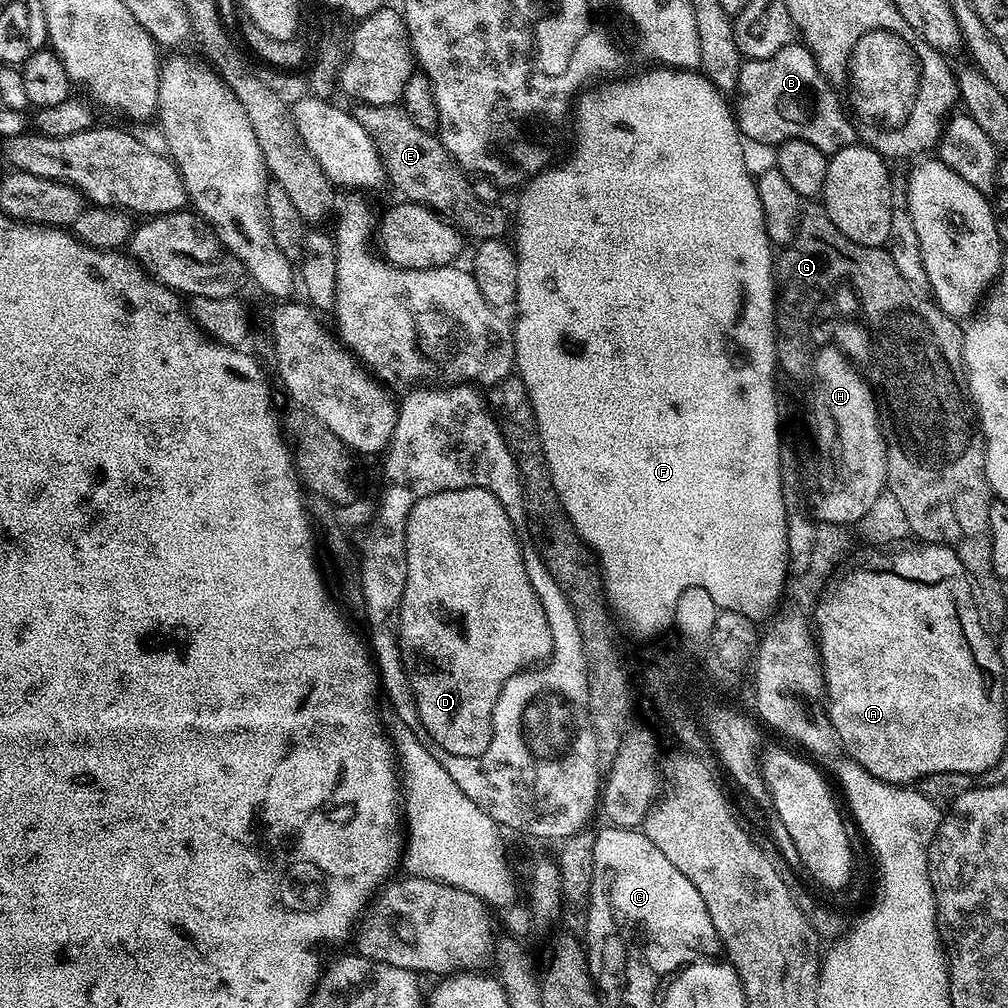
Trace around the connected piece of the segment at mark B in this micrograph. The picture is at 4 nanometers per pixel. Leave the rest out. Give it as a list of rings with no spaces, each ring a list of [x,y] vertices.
[[[793,42],[765,60],[745,59],[741,63],[734,91],[734,119],[741,133],[752,128],[752,133],[747,136],[751,143],[778,146],[784,140],[805,140],[818,146],[818,150],[831,154],[857,143],[858,140],[856,125],[847,115],[840,116],[842,100],[841,97],[840,100],[836,97],[836,91],[834,85],[821,74],[816,57],[810,49],[803,43]]]

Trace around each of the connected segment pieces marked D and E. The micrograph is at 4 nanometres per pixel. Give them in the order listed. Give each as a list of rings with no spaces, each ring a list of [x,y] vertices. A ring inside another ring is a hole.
[[[481,488],[466,489],[448,489],[445,492],[432,493],[428,497],[422,497],[409,512],[408,520],[405,523],[404,530],[404,558],[405,558],[405,590],[402,591],[402,602],[400,606],[400,646],[402,662],[404,670],[409,676],[410,688],[414,694],[414,702],[417,703],[418,718],[424,727],[424,735],[430,741],[433,740],[437,744],[440,752],[445,752],[451,756],[460,757],[461,761],[468,762],[468,759],[478,758],[490,746],[490,738],[492,737],[492,715],[494,714],[494,706],[500,700],[500,695],[505,684],[512,679],[508,670],[504,674],[504,658],[508,662],[508,656],[514,656],[514,650],[518,652],[518,648],[532,648],[532,650],[522,650],[524,656],[520,660],[520,665],[525,669],[533,667],[529,662],[528,656],[534,654],[534,634],[536,634],[536,642],[538,648],[542,650],[552,650],[552,648],[544,648],[544,630],[550,630],[550,626],[546,622],[546,610],[542,606],[542,602],[538,598],[538,594],[533,594],[525,580],[526,566],[522,562],[522,550],[520,549],[520,540],[516,536],[516,526],[508,528],[508,520],[505,520],[506,510],[502,506],[502,502],[498,502],[498,498],[494,498],[494,494],[490,494],[490,490],[482,490]],[[496,572],[504,572],[504,604],[496,606],[496,596],[492,596],[488,590],[488,580],[496,580],[496,578],[484,578],[484,576],[496,576]]]
[[[361,103],[356,108],[353,109],[353,116],[375,142],[388,184],[400,194],[403,201],[425,204],[440,214],[452,214],[457,225],[463,231],[468,230],[476,240],[499,239],[505,235],[509,219],[507,222],[502,212],[487,210],[476,198],[473,181],[454,163],[437,135],[419,128],[401,105],[374,106]]]

